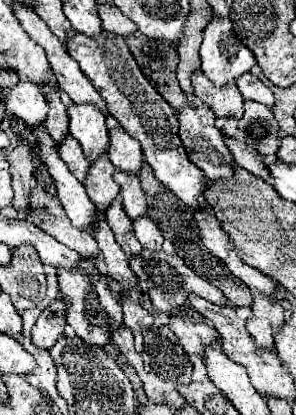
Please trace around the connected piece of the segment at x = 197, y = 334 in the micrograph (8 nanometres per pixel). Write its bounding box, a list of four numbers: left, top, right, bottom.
[169,314,215,358]

